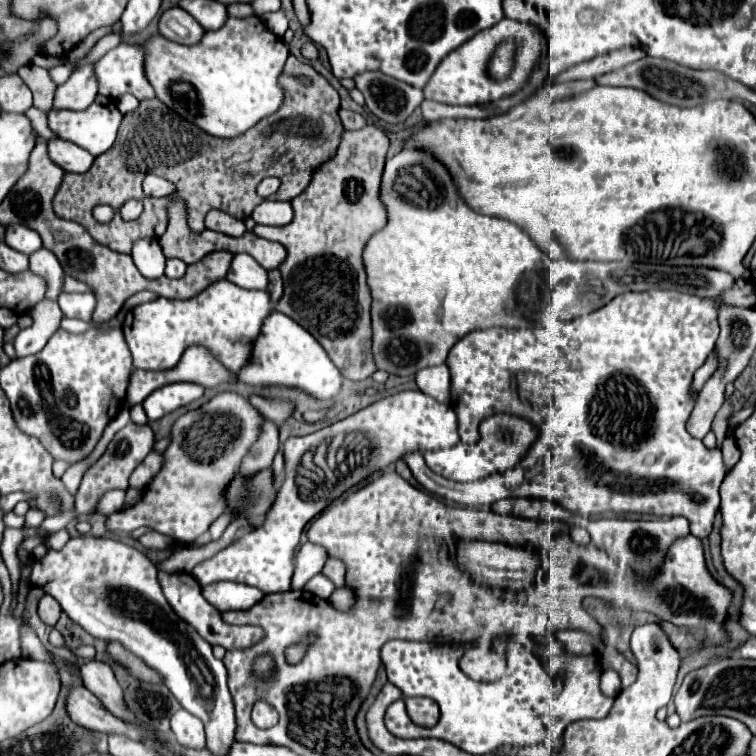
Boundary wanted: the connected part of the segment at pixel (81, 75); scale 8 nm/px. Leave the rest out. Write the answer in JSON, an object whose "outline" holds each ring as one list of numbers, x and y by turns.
{"outline":[[84,66,56,88,54,110,84,110,88,108,98,94,94,66]]}

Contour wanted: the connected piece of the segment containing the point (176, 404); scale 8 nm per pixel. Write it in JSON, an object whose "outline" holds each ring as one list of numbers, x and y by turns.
{"outline":[[176,382,166,384,164,388,158,388,152,392,142,403,149,421,156,421,170,414,172,410,190,404,192,400,200,398,204,394,204,388,200,384,188,384,188,382]]}

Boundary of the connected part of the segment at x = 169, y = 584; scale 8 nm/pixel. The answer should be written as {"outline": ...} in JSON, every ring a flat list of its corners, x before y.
{"outline":[[158,572,158,580,160,580,160,586,162,586,162,592,168,600,168,604,172,606,172,610,182,618,186,620,186,624,190,624,192,628,196,628,196,632,208,640,210,646,222,646,226,650,244,650,244,648,250,648,252,644,256,644,256,640,262,640,264,638,264,630,262,628,256,628,256,626,232,626,232,624,226,624,222,620,222,614,204,600,202,592,200,592,200,584,198,580,188,574,188,572,176,572,176,574,168,574,168,572]]}

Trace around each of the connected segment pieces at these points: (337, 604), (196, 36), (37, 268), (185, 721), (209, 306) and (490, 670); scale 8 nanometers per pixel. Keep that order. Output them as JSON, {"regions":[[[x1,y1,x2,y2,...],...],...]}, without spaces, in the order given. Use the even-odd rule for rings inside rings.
{"regions":[[[336,588,328,600,336,610,348,612,356,604,356,594,350,588]],[[176,6,160,16,158,32,178,44,196,44,202,38,204,28,186,10]],[[38,248,30,256,30,268,34,274,40,274,48,282,46,298,56,300,62,294,62,278,64,278,64,272,62,272,58,258,50,250]],[[178,710,172,716,172,734,174,740,180,746,188,746,192,750,202,750,206,748,206,740,204,740,204,726,200,720,196,720,196,716,192,716,186,710]],[[216,280,192,300,156,298,130,310,124,318,124,336,130,346,134,368,166,370,174,368,184,350,200,344,216,356,228,370,238,372,250,358,252,342,260,334,262,320,272,312,270,296,264,290,244,290,228,280]],[[468,648,460,658,460,670,478,682,496,682,506,674,506,656,488,648]]]}

